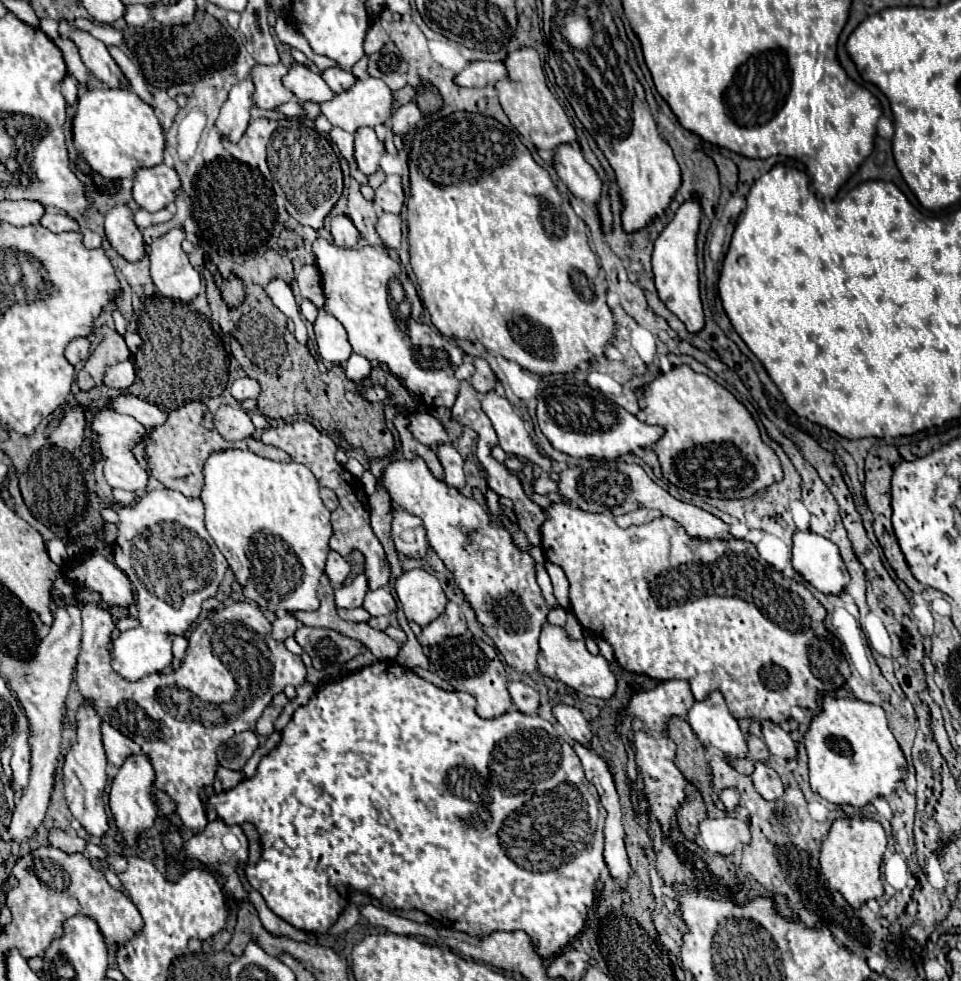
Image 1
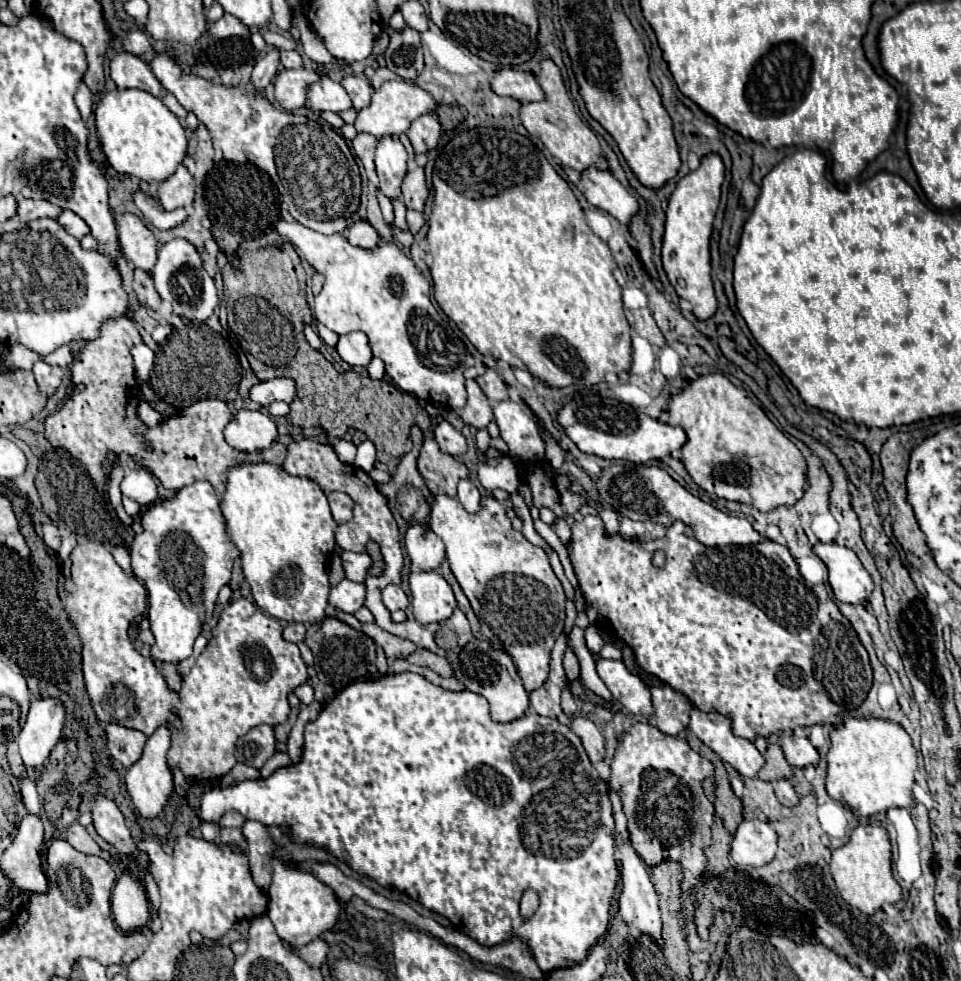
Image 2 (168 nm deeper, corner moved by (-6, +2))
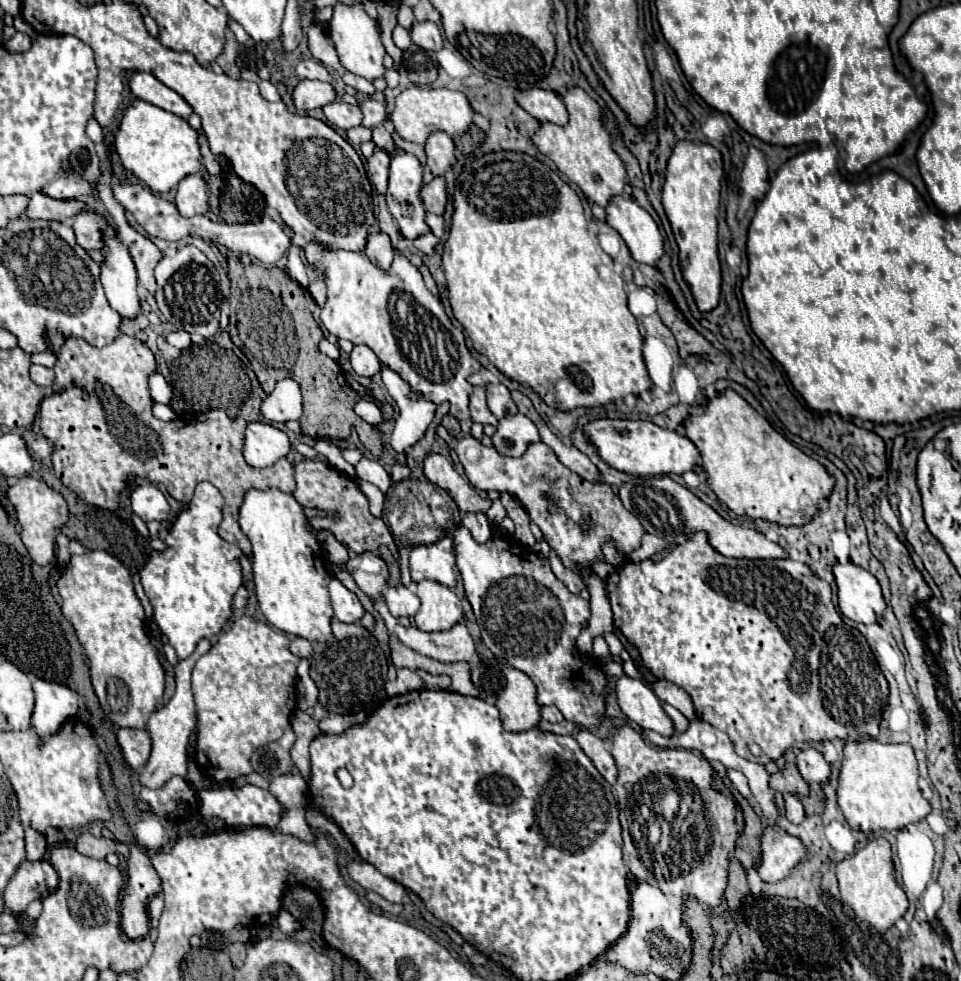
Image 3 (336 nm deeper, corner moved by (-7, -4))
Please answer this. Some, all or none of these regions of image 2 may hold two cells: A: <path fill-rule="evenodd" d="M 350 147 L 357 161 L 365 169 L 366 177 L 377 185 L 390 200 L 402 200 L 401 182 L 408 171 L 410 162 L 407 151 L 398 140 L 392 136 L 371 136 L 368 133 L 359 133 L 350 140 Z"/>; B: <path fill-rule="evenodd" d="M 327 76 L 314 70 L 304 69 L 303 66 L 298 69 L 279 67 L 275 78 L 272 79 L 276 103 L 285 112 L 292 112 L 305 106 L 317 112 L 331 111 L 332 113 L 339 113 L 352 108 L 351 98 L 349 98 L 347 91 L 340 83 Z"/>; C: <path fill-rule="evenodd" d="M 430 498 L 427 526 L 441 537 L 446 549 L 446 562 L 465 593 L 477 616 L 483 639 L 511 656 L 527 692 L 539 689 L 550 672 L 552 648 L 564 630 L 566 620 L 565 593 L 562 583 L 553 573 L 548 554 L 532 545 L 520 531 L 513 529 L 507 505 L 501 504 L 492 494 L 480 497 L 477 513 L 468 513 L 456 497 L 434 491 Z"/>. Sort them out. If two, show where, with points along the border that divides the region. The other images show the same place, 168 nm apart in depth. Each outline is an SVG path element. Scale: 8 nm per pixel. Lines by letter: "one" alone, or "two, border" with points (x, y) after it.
A: two, border (378, 138), (375, 142), (373, 154), (373, 163), (377, 175)
B: two, border (320, 73), (319, 77), (306, 88), (306, 105)
C: one

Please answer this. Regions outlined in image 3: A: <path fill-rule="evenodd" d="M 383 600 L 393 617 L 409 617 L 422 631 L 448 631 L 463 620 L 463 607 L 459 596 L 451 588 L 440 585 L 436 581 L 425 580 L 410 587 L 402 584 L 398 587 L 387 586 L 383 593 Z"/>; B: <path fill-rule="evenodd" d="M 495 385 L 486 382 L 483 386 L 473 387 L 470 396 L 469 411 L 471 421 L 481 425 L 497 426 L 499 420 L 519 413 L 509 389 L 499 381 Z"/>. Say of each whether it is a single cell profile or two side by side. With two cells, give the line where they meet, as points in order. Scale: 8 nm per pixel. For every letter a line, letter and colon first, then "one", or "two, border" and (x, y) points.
A: two, border (414, 586), (414, 591), (420, 601), (420, 605), (412, 620)
B: two, border (484, 385), (487, 407), (498, 420)

